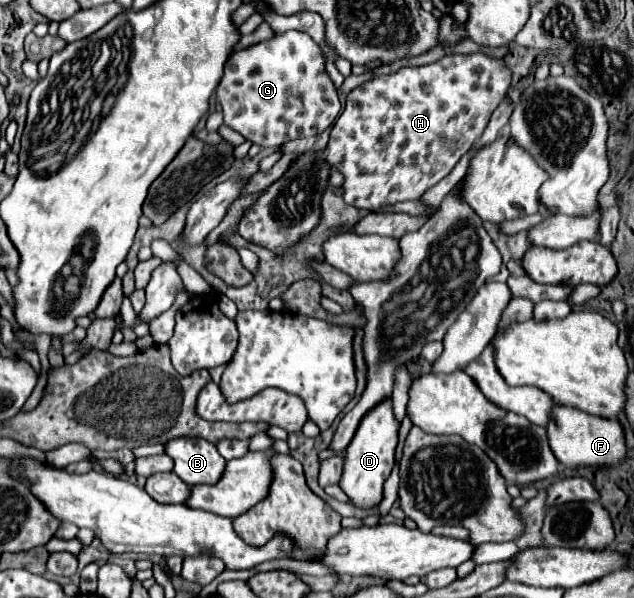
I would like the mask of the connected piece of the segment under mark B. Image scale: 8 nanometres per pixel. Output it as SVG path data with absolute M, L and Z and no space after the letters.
M203 438L169 440L165 454L173 458L173 472L189 486L215 484L225 468L225 460L219 456L215 444Z

